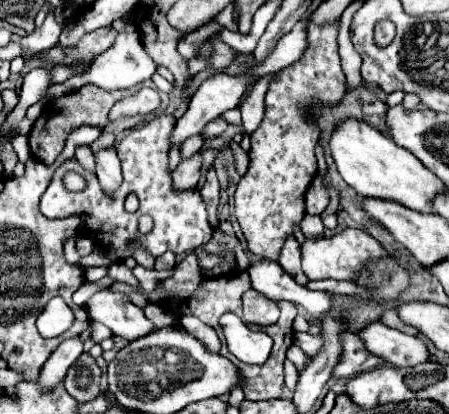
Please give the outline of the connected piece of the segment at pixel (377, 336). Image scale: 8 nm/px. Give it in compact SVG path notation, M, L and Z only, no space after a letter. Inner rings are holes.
M380 322L370 324L358 332L358 336L372 354L384 358L390 366L414 366L432 360L426 344L420 338L408 336Z

